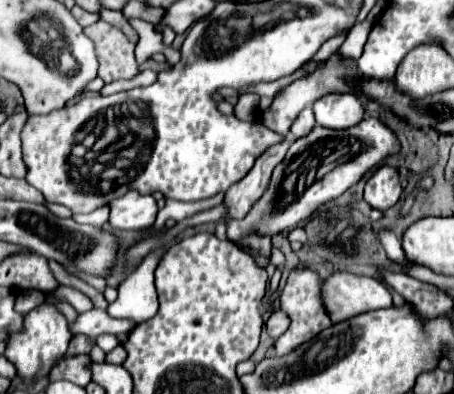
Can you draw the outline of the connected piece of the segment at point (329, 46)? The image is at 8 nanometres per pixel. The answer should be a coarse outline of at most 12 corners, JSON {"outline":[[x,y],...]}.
{"outline":[[348,32],[326,40],[310,62],[322,62],[336,52]]}

